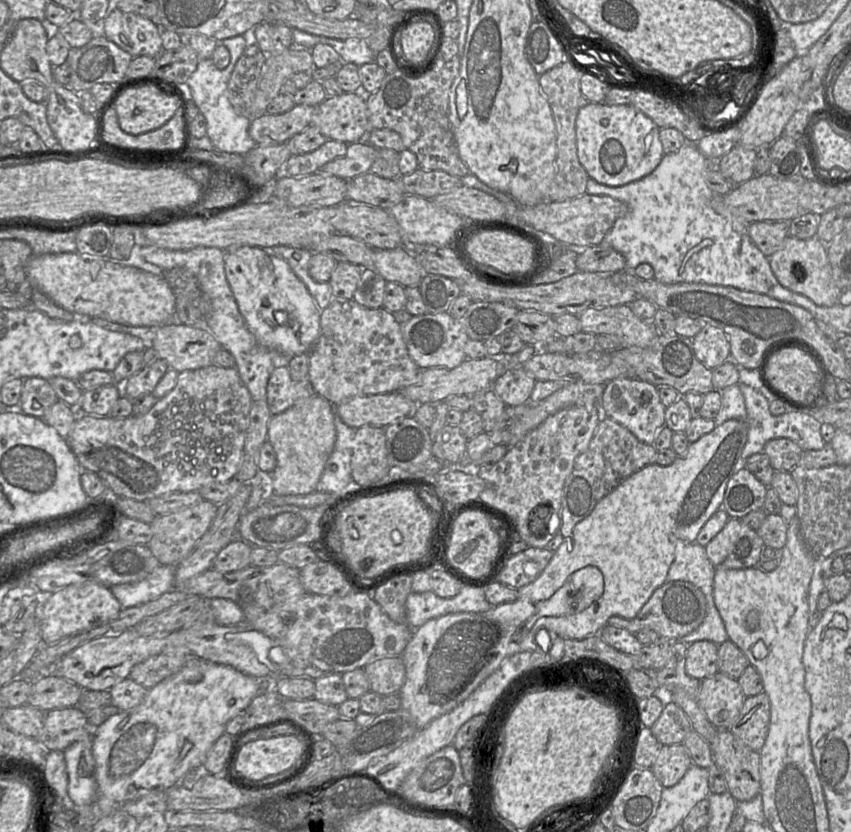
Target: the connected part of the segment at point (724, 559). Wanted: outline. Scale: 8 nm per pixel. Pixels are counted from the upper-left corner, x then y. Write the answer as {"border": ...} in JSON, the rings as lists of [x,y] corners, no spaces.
{"border":[[[729,518],[724,528],[705,546],[717,569],[743,569],[758,566],[765,545],[757,532],[741,519]]]}

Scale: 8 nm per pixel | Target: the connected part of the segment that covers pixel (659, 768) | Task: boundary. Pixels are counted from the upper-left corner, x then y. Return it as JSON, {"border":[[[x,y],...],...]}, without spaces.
{"border":[[[683,744],[662,745],[651,768],[664,788],[676,785],[692,765],[691,758]]]}

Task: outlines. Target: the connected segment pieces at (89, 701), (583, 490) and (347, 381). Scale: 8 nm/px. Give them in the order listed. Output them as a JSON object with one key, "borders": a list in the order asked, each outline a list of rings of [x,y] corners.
{"borders":[[[[84,690],[76,706],[81,710],[92,729],[100,726],[119,709],[113,704],[110,691]]],[[[603,417],[588,448],[577,456],[573,470],[564,483],[559,533],[564,538],[570,537],[575,525],[585,519],[603,497],[633,473],[656,463],[657,454],[653,445],[640,441],[616,421]]],[[[334,299],[321,311],[320,334],[308,352],[308,379],[316,394],[333,406],[340,405],[356,396],[370,396],[399,392],[413,383],[421,369],[409,355],[401,325],[393,313],[385,308],[369,309],[353,299]]]]}

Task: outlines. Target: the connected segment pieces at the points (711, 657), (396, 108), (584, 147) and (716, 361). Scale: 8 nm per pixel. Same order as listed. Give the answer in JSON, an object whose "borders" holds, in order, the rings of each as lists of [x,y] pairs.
{"borders":[[[[709,640],[689,644],[685,663],[686,673],[699,680],[718,673],[718,646]]],[[[441,55],[433,69],[420,78],[409,78],[399,70],[387,74],[379,89],[366,96],[368,108],[369,132],[374,129],[390,129],[400,134],[406,149],[411,150],[418,159],[418,169],[442,170],[462,178],[470,173],[466,164],[461,160],[455,143],[452,127],[449,121],[450,89],[460,69],[460,57],[456,55],[446,61]]],[[[590,102],[576,118],[577,155],[590,178],[607,186],[623,186],[652,173],[664,154],[660,128],[633,105]]],[[[704,324],[692,338],[697,359],[713,370],[730,359],[730,343],[725,332],[711,324]]]]}

